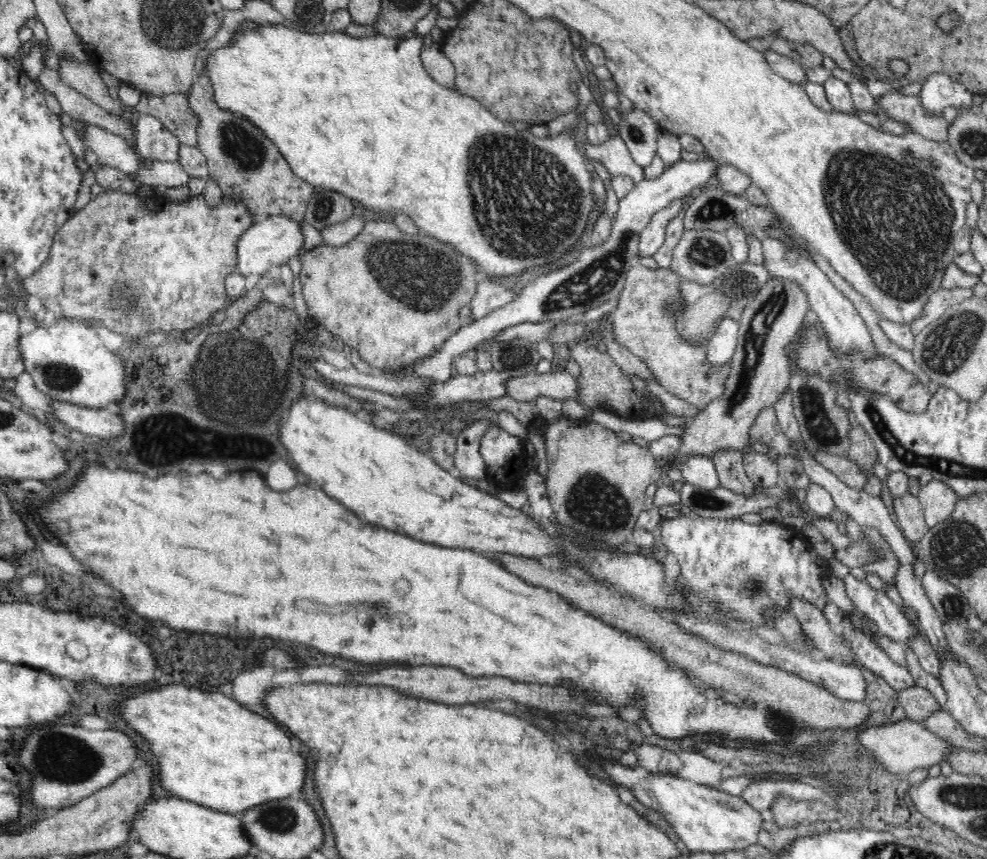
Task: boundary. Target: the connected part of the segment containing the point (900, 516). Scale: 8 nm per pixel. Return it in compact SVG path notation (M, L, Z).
M908 491L893 499L893 508L903 536L913 544L919 542L928 530L920 499Z

